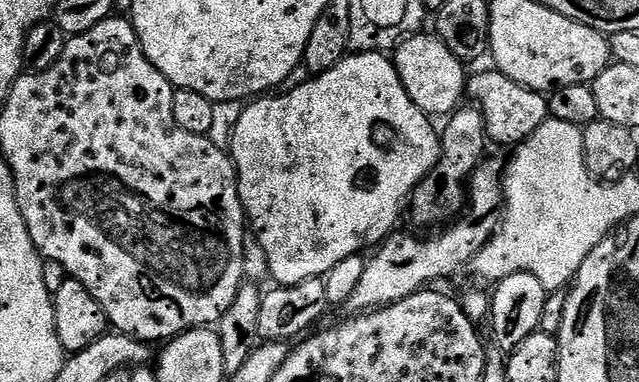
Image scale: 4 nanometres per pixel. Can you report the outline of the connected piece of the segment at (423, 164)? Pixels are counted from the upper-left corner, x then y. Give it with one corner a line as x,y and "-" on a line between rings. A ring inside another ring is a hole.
350,53
331,72
323,72
310,76
299,88
286,89
284,92
274,93
272,96
261,96
250,101
242,109
239,124
233,126
231,139
231,157
233,167
237,170
237,187
241,197
241,209
257,235
259,244
263,244
263,252
267,252
269,278
279,286
294,286
303,280
324,278
339,264
339,260
347,260
347,256
355,256
365,252
365,249
376,248
398,229
397,217
401,214
401,205
410,201
413,190
422,180
429,177
430,172
441,157
441,140
438,127
433,127
430,115
417,107
407,96
397,75
396,65
389,62
384,53
358,54

